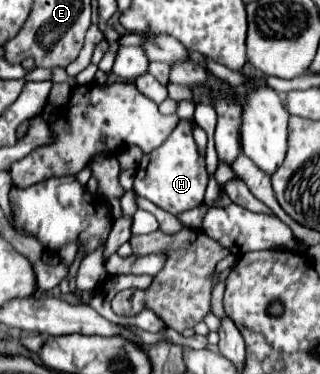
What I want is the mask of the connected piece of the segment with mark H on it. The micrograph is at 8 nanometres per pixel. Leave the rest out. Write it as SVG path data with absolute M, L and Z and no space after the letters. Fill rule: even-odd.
M180 120L174 132L158 146L154 152L146 154L146 168L144 172L136 172L134 178L134 190L160 206L166 212L180 214L184 210L190 210L204 200L208 184L208 174L206 174L206 164L204 156L198 150L198 144L192 136L192 124L188 120Z

